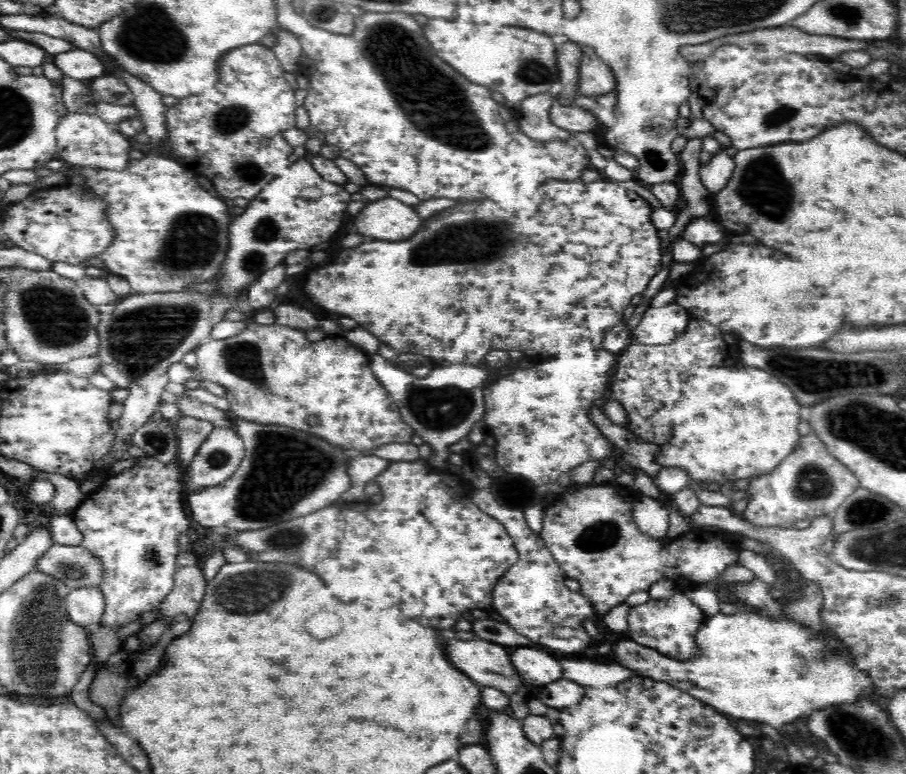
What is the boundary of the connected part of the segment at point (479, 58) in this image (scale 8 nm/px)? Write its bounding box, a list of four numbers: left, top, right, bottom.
[424,18,559,107]

